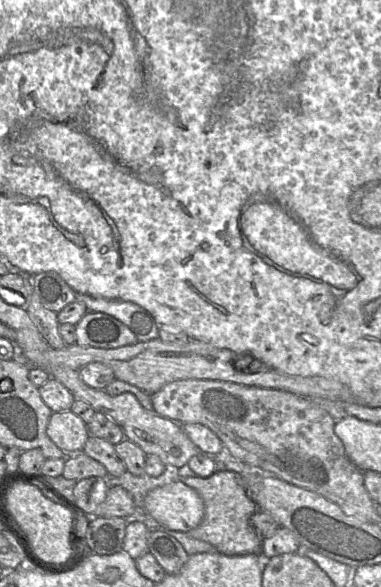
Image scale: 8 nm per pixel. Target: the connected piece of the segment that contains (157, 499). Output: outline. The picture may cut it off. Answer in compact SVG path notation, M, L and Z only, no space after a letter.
M181 481L151 490L144 499L143 513L161 528L189 532L204 517L204 503L199 494Z

